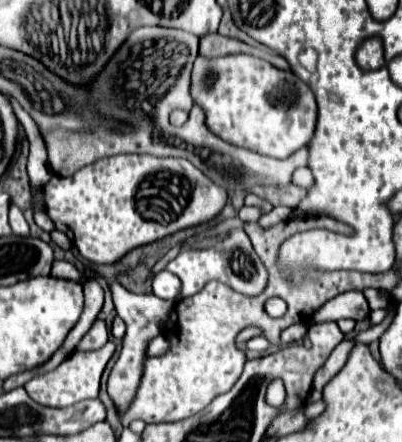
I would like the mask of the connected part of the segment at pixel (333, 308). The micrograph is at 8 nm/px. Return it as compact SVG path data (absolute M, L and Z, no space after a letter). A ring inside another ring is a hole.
M347 291L331 301L327 305L321 305L319 311L309 319L311 323L325 323L325 321L339 321L339 319L353 319L363 321L369 317L369 305L361 291Z

